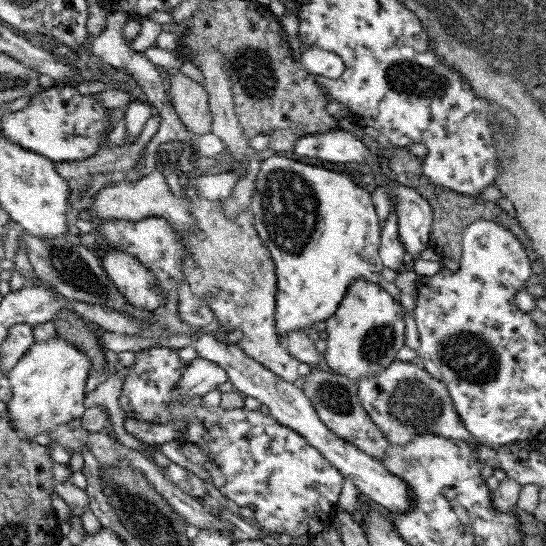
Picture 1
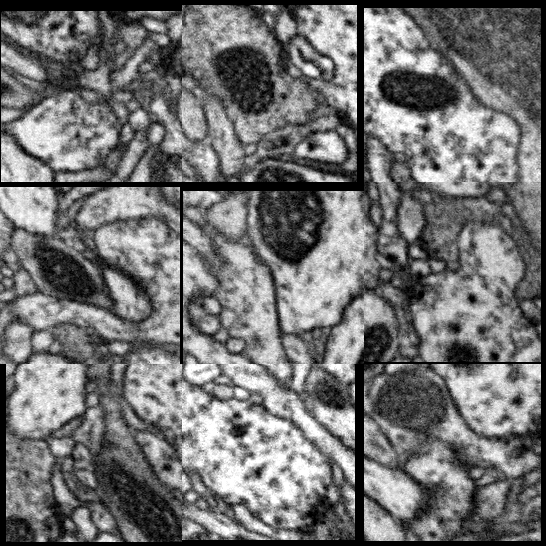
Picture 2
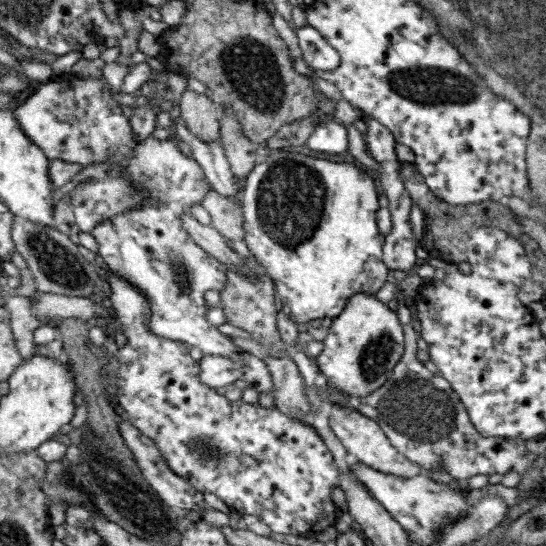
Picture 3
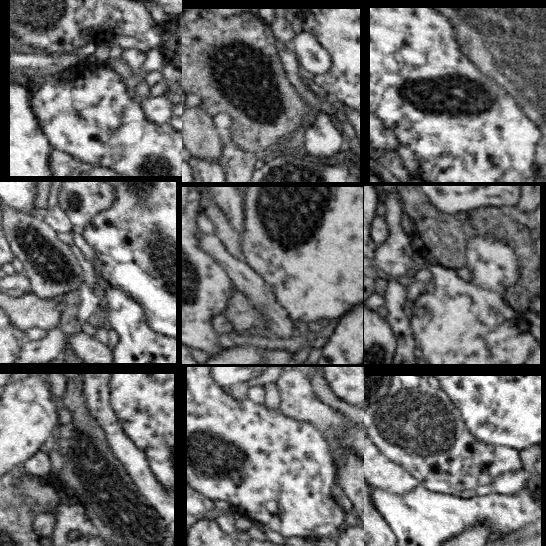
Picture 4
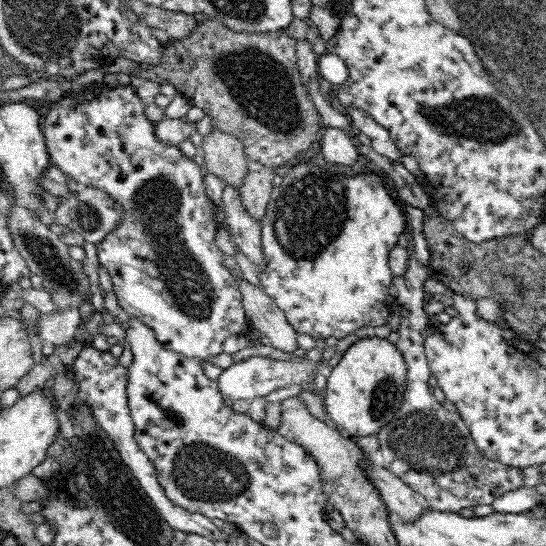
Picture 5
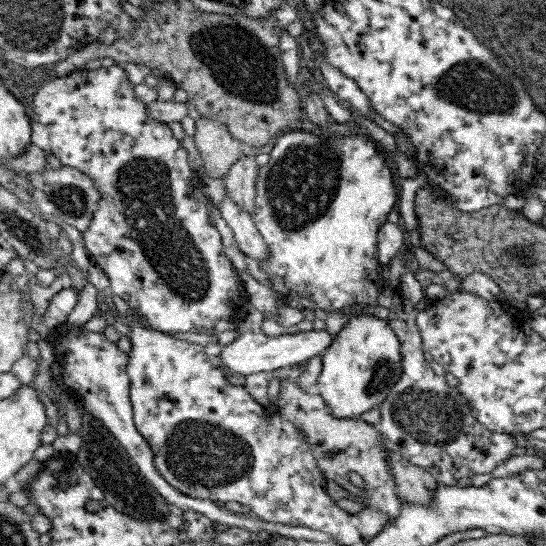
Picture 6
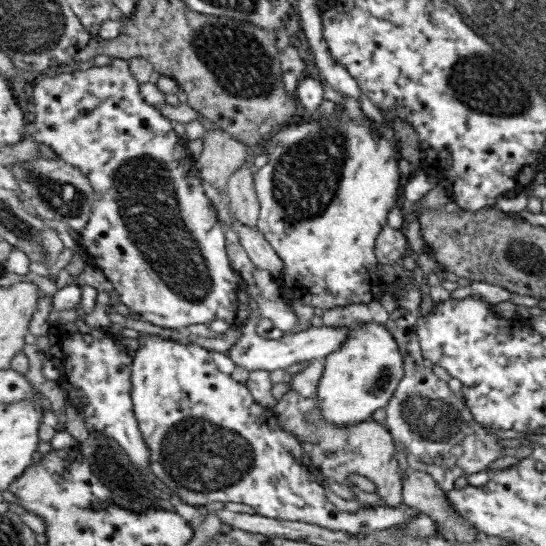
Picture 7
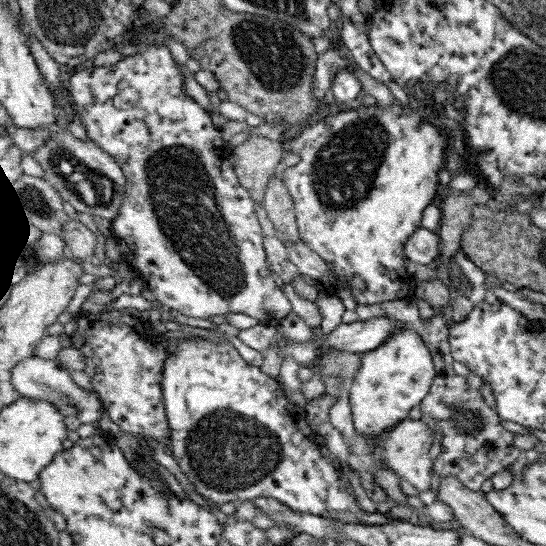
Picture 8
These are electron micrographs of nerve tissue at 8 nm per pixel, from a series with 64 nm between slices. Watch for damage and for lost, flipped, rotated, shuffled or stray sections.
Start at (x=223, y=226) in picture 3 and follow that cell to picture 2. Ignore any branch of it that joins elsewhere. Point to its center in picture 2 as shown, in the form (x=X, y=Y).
(x=230, y=217)

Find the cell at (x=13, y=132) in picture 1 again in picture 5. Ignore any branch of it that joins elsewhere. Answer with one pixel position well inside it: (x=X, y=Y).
(x=163, y=262)

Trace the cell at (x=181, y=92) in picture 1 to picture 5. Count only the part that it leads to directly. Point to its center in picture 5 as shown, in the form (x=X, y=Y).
(x=224, y=157)

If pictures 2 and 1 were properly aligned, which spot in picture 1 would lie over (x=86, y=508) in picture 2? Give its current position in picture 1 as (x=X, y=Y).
(x=80, y=513)

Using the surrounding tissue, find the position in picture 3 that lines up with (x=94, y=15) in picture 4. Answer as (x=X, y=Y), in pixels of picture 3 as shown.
(x=84, y=22)

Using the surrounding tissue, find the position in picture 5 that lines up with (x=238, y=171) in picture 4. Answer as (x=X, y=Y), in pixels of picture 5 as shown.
(x=255, y=184)

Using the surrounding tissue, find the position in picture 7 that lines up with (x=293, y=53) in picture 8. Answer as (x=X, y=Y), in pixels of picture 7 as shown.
(x=255, y=58)

